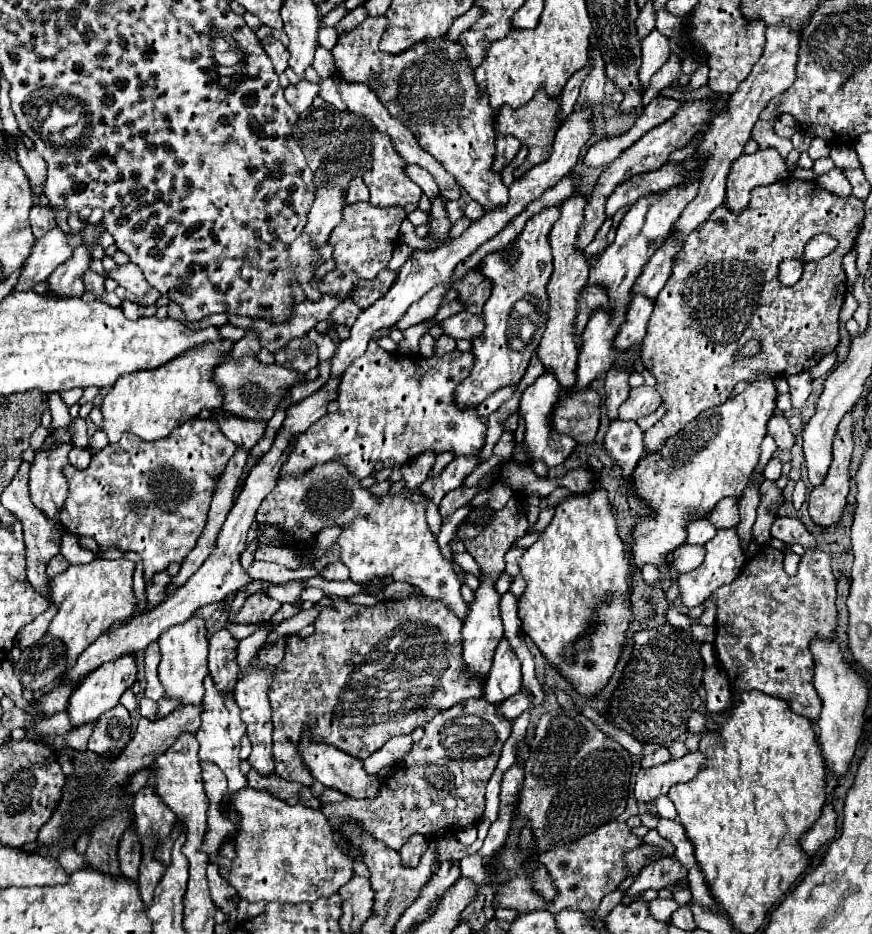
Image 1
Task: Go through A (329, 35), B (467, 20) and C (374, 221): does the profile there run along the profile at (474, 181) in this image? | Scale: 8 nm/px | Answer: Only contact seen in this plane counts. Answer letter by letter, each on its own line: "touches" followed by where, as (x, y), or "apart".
A: touches (335, 43)
B: touches (452, 39)
C: apart

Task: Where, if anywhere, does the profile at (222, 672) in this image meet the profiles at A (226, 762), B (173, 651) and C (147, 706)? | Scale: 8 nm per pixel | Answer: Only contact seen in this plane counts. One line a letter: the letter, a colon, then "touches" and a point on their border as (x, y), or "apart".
A: touches (216, 684)
B: touches (207, 657)
C: apart

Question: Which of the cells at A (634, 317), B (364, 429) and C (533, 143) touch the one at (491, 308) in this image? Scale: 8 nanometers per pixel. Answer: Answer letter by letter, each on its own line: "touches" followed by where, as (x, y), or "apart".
A: apart
B: touches (463, 381)
C: apart

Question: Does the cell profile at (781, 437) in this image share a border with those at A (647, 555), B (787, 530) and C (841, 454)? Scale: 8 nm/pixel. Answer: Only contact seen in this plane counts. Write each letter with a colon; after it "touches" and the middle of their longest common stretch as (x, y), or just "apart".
A: touches (767, 423)
B: apart
C: apart

